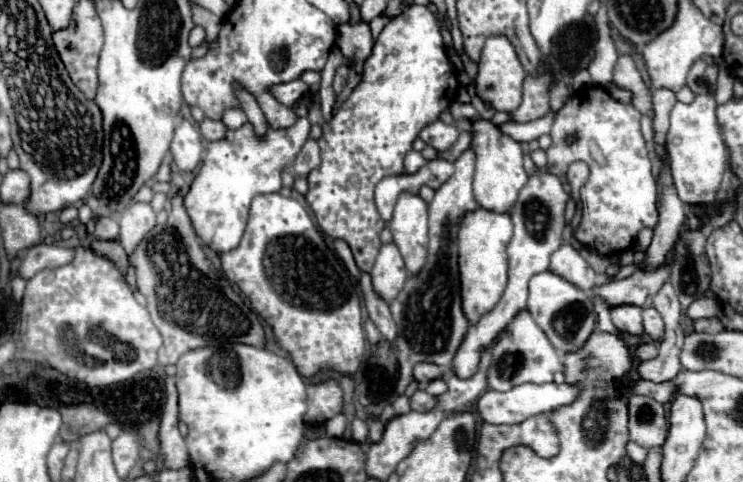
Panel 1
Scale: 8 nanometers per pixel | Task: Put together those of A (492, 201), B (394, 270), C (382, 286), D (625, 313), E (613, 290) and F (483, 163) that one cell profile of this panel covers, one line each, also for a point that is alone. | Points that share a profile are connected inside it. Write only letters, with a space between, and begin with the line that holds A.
A F
B C
D
E

